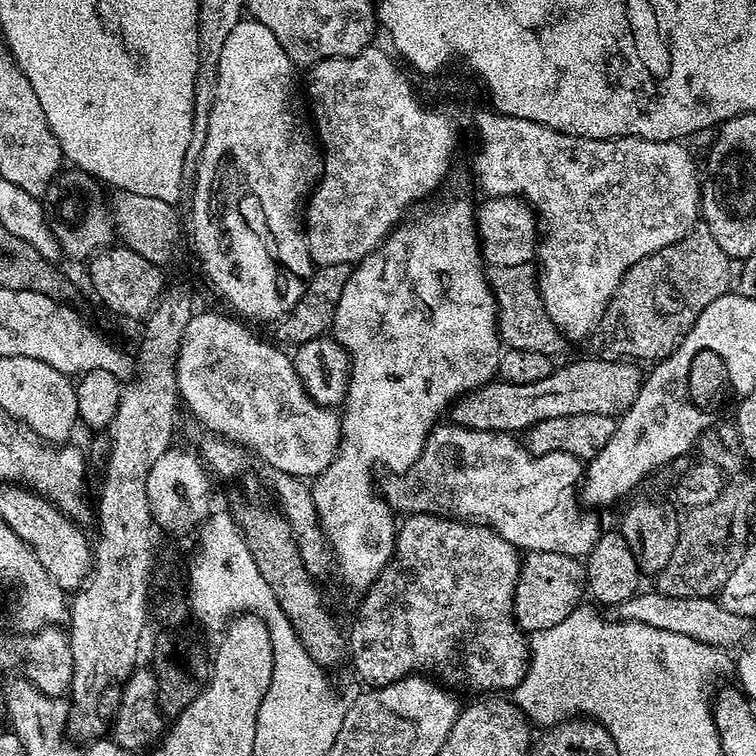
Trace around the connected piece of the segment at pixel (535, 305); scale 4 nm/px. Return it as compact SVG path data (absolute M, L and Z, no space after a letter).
M531 263L493 271L490 283L496 295L496 321L500 339L508 348L536 351L549 356L556 356L563 350L565 339L545 313L538 272Z

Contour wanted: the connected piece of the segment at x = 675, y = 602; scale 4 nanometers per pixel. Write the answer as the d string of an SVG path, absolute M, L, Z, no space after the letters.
M655 590L643 592L629 597L627 601L619 605L619 619L658 626L658 630L674 630L674 634L686 634L707 644L717 644L719 648L725 650L732 650L732 647L735 649L743 645L744 641L753 635L753 621L747 616L726 610L721 606L719 599L707 596L670 598Z

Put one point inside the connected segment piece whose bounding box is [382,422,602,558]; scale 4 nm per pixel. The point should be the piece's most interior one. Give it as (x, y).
(530, 500)

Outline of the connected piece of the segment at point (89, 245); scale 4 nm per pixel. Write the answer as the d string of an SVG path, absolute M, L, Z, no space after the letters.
M79 170L61 171L58 177L58 188L59 184L60 201L56 204L56 220L54 216L54 219L51 221L52 232L55 234L56 241L60 244L60 251L65 257L69 256L70 259L81 260L81 262L87 261L89 258L103 252L105 248L113 243L114 227L112 223L112 209L106 203L106 196L100 193L101 185L98 183L96 177L89 176L86 172Z

